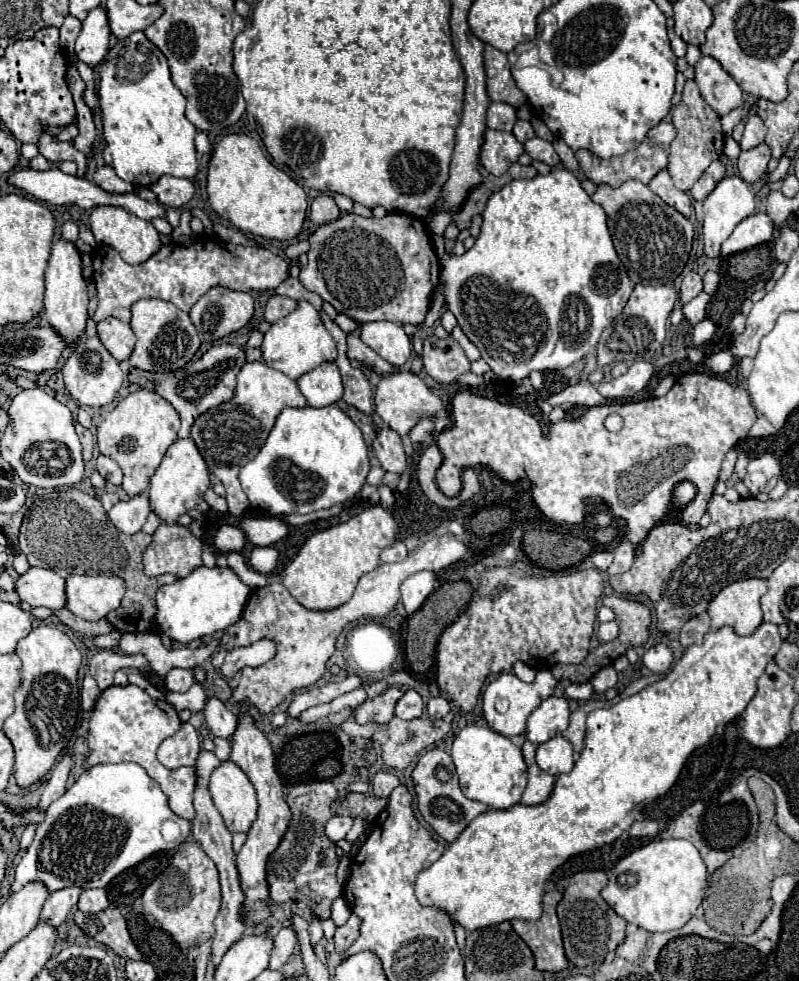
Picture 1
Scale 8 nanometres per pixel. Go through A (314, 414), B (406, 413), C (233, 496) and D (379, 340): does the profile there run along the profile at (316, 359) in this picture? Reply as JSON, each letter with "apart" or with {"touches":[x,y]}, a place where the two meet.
{"A":"apart","B":"apart","C":{"touches":[278,370]},"D":"apart"}

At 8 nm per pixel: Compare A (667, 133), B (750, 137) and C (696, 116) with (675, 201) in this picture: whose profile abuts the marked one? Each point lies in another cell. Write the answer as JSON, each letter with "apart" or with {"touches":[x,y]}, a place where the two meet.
{"A":{"touches":[656,174]},"B":"apart","C":{"touches":[674,183]}}

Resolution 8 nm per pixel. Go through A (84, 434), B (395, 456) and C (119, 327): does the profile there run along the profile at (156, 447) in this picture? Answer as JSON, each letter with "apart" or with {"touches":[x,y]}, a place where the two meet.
{"A":{"touches":[95,438]},"B":"apart","C":"apart"}

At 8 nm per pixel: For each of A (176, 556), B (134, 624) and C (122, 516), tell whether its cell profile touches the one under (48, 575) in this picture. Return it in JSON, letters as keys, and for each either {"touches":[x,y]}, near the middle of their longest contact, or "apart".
{"A":"apart","B":{"touches":[49,568]},"C":"apart"}

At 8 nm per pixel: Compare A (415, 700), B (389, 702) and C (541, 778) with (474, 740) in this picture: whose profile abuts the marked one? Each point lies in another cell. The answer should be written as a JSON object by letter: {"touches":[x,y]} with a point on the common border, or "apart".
{"A":"apart","B":"apart","C":{"touches":[526,772]}}

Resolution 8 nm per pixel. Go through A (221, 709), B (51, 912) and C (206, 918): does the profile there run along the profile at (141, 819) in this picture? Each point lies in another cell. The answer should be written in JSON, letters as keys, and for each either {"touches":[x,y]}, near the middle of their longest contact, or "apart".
{"A":"apart","B":{"touches":[68,886]},"C":{"touches":[181,844]}}

